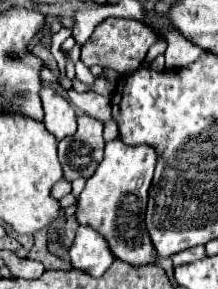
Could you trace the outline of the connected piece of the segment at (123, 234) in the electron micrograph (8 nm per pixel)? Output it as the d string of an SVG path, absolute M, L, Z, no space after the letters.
M114 138L106 142L104 160L96 168L96 174L88 178L86 188L78 198L76 210L78 222L90 224L98 232L106 234L106 240L110 242L114 256L132 264L156 264L156 254L148 230L142 230L148 188L152 184L156 160L158 154L152 146L148 144L128 146L122 142L122 138Z

